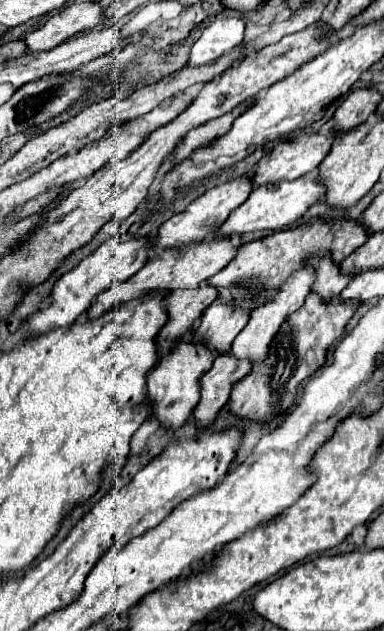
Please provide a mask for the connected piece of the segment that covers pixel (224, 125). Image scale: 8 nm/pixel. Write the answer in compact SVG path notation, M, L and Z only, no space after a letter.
M244 102L242 108L236 108L236 110L228 112L228 114L224 114L222 118L214 118L214 120L210 120L210 122L198 126L198 128L194 128L194 130L190 130L190 132L186 134L184 142L180 142L178 148L170 154L170 160L172 160L174 164L178 164L178 160L188 158L188 156L192 154L192 150L196 150L198 146L206 146L206 144L210 144L214 138L222 136L224 130L230 130L232 120L234 120L242 110L246 110L246 106L248 106L248 102Z

